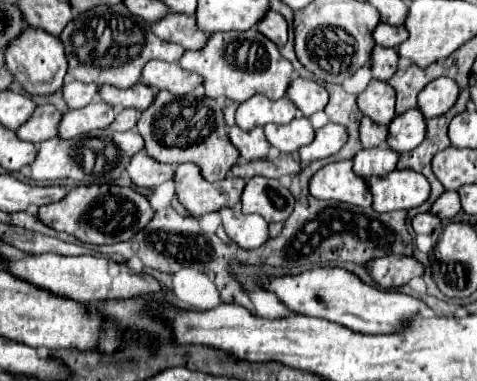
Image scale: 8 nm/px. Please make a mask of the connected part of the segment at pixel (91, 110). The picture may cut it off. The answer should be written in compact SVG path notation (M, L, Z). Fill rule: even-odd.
M92 102L80 110L68 110L60 122L60 138L74 138L98 128L108 128L116 118L116 112L106 102Z

